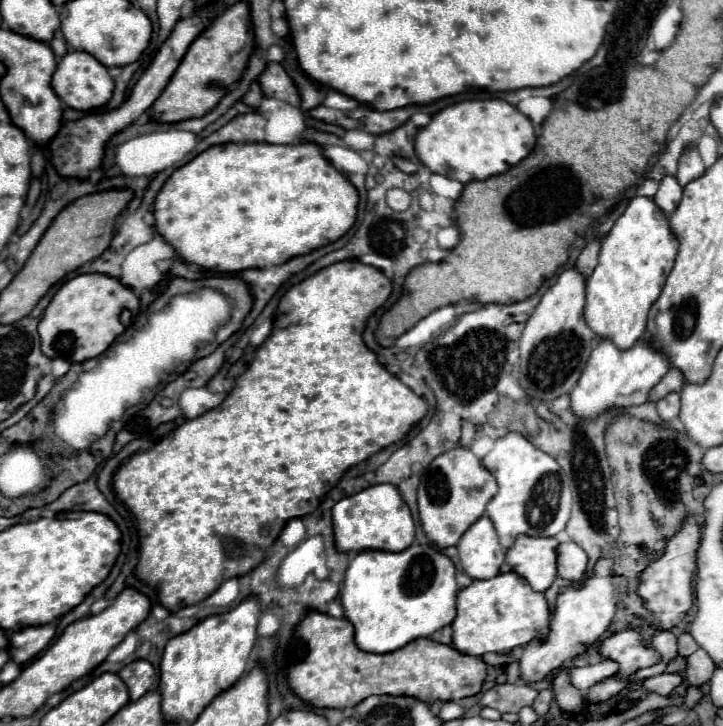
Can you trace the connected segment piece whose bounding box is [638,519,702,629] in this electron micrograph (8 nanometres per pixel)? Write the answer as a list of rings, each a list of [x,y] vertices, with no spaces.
[[[688,519],[688,523],[684,523],[684,527],[668,541],[666,553],[658,561],[654,561],[650,567],[646,567],[642,573],[638,593],[644,599],[646,609],[652,611],[652,623],[660,629],[670,629],[678,625],[684,619],[686,611],[692,607],[690,581],[696,569],[696,549],[698,549],[700,535],[702,535],[700,523],[696,523],[694,519]]]

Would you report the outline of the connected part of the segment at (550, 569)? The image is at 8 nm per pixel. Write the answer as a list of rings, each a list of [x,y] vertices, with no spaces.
[[[522,535],[520,539],[516,539],[514,547],[506,553],[506,557],[508,557],[508,563],[512,565],[512,571],[522,575],[534,591],[546,591],[554,583],[554,579],[558,577],[558,567],[556,567],[558,545],[560,543],[554,537],[526,537],[526,535]]]

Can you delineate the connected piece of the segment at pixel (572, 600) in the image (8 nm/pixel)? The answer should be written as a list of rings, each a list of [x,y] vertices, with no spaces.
[[[600,559],[594,567],[596,575],[586,579],[580,587],[566,587],[558,595],[556,611],[550,619],[550,635],[544,643],[528,643],[520,657],[520,677],[526,683],[544,681],[548,675],[558,671],[560,667],[572,663],[576,657],[584,655],[592,645],[600,643],[600,637],[610,627],[610,621],[616,613],[614,605],[614,581],[608,581],[614,575],[610,559]]]

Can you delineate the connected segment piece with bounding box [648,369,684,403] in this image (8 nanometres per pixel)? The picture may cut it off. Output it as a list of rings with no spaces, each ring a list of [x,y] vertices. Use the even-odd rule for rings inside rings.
[[[670,369],[670,371],[664,375],[664,379],[650,391],[648,401],[656,403],[656,401],[664,399],[664,397],[666,397],[668,393],[672,393],[672,391],[680,391],[682,385],[684,385],[684,377],[682,377],[682,373],[676,371],[676,369]]]

